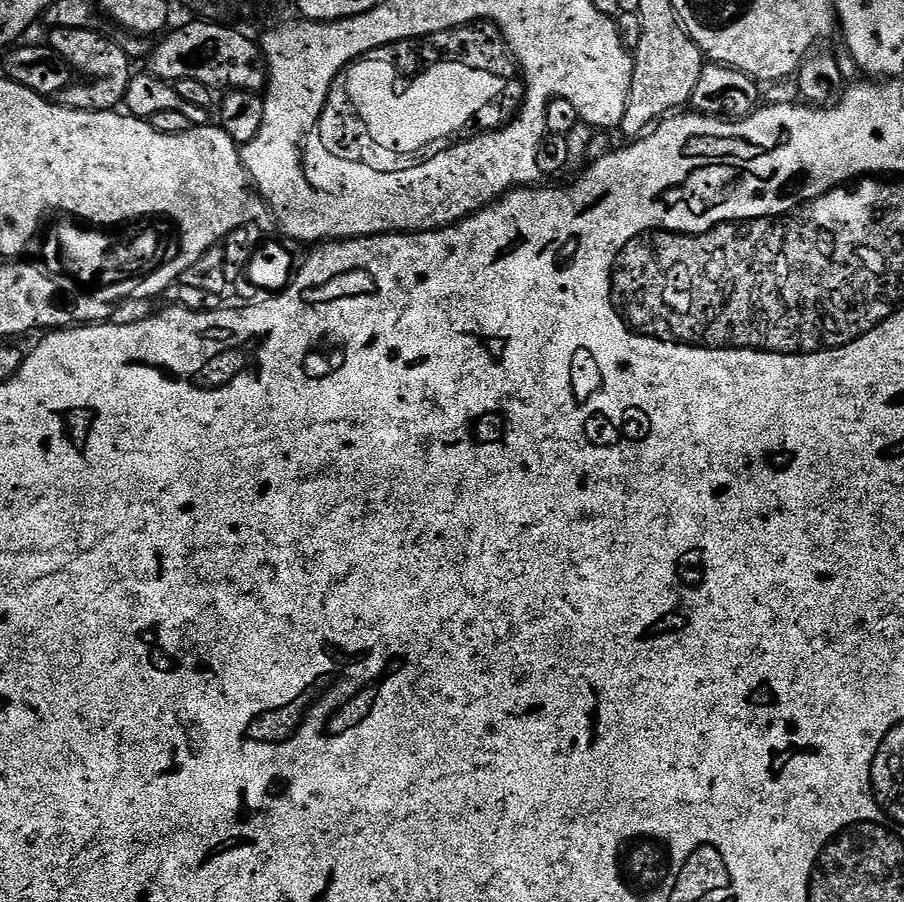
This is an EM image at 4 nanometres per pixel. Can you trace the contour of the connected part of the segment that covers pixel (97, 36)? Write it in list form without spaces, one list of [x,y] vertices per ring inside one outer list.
[[[91,27],[82,29],[64,29],[58,28],[51,33],[50,46],[58,54],[62,54],[62,58],[66,58],[66,62],[71,66],[73,73],[85,76],[88,80],[96,80],[93,84],[79,84],[79,82],[71,85],[71,93],[89,94],[89,100],[80,101],[71,96],[63,99],[65,108],[80,107],[84,112],[111,112],[119,109],[124,103],[124,95],[126,94],[126,86],[130,79],[130,73],[133,61],[129,59],[127,53],[124,52],[121,45],[115,40],[107,40],[100,32],[94,32]]]

